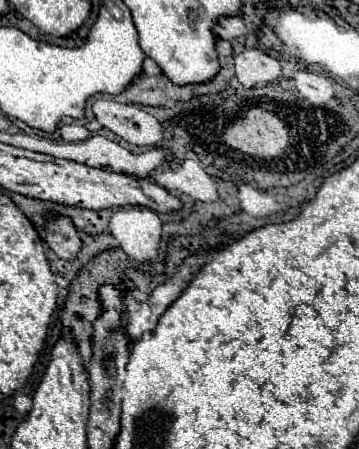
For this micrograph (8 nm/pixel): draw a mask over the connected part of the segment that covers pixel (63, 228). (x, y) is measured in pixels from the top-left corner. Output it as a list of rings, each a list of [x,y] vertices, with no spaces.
[[[52,218],[46,226],[44,240],[48,248],[62,260],[76,260],[82,240],[70,218]]]

